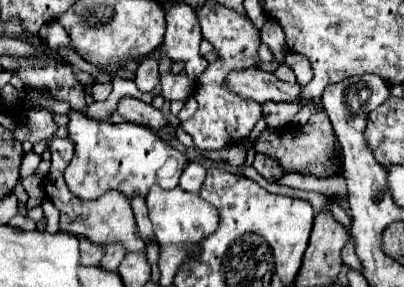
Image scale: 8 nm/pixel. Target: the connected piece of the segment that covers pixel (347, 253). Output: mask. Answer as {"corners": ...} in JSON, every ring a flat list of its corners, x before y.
{"corners":[[350,237,348,239,348,243,344,245,344,249,342,249,342,261,346,263,346,265,350,265,352,269,356,269,356,271,364,271,364,267,362,267,362,261,356,257,356,241]]}

